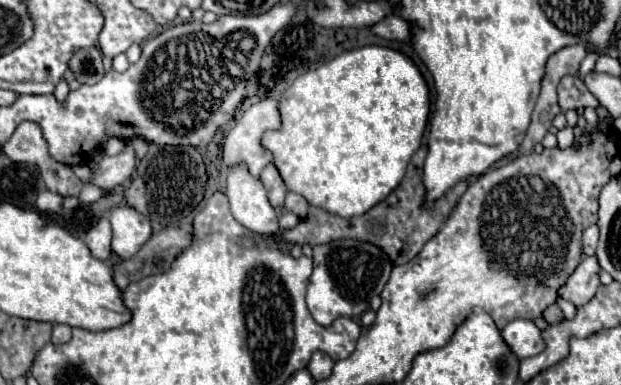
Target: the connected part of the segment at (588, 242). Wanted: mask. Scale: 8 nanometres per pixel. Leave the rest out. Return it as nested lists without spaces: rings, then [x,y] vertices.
[[[592,224],[590,228],[584,230],[584,236],[582,236],[582,254],[584,256],[594,256],[596,244],[598,244],[598,226]]]

